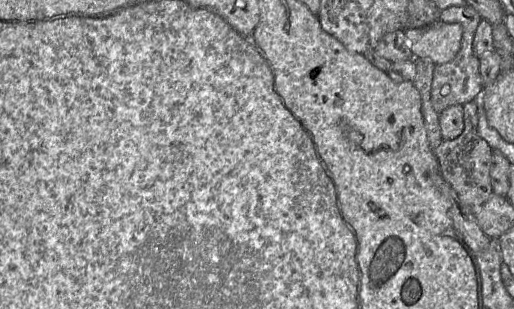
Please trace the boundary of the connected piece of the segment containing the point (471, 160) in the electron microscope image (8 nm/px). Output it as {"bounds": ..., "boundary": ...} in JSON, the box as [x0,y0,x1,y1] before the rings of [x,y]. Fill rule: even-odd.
{"bounds":[433,100,493,215],"boundary":[[[475,100],[464,104],[464,130],[462,134],[454,140],[443,140],[433,151],[439,163],[441,175],[456,192],[464,209],[471,209],[475,215],[493,194],[490,176],[493,150],[478,135],[477,110],[478,105]]]}

